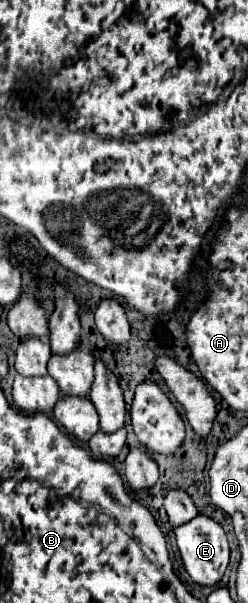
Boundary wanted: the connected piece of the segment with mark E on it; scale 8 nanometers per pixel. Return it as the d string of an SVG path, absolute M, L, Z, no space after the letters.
M197 515L189 523L175 529L175 539L177 539L177 547L181 553L183 565L195 583L211 587L221 581L221 577L229 565L229 543L227 543L225 531L219 523L215 523L213 519L209 519L205 515Z

